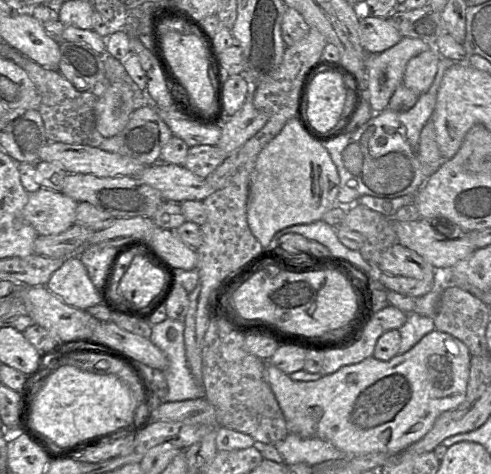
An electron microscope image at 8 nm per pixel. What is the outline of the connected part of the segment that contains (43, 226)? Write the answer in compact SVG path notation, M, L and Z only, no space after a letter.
M40 188L30 193L24 217L38 235L56 235L76 223L78 202L62 192Z

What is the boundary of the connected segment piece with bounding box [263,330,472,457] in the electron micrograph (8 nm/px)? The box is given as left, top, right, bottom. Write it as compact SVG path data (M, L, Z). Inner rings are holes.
M433 330L406 353L388 361L371 356L315 381L291 380L286 373L268 362L265 362L263 376L283 413L288 433L302 438L319 438L349 457L369 453L397 454L423 438L441 413L457 408L465 400L471 356L459 339Z

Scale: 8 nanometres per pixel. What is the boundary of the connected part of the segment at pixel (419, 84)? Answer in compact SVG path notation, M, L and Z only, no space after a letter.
M434 47L411 58L404 73L404 86L419 96L425 94L435 79L440 58Z

